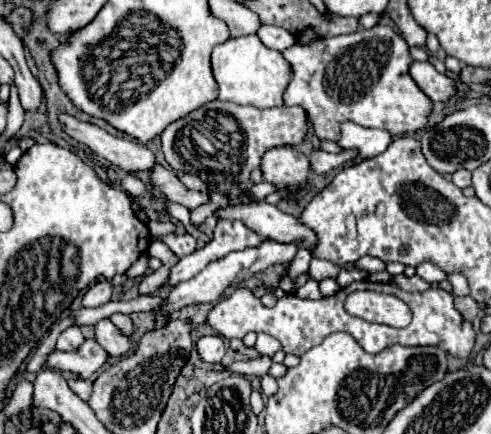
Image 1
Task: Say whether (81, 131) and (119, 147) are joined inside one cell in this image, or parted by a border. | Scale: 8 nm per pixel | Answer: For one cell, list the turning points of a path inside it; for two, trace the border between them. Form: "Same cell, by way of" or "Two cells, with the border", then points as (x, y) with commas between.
Same cell, by way of (100, 144)

